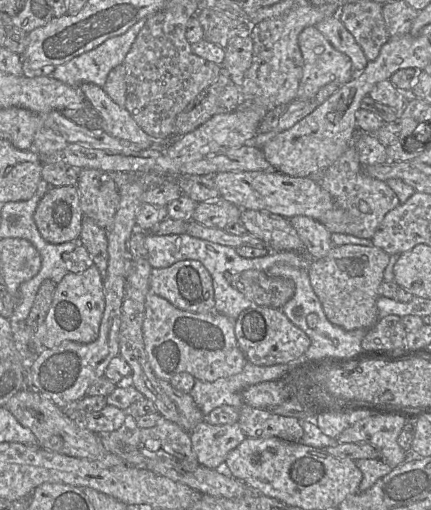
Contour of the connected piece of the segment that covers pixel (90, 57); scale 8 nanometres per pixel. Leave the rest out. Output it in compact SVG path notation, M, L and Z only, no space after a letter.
M147 18L140 19L122 35L107 39L96 48L55 66L52 77L70 86L93 83L103 87L110 71L122 64Z

